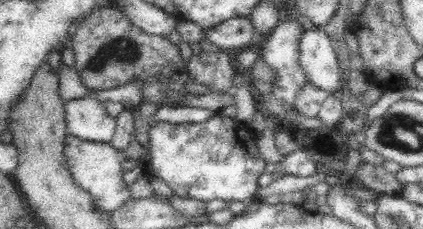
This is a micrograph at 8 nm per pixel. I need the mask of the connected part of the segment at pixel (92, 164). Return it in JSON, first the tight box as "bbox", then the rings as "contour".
{"bbox":[64,135,131,212],"contour":[[[67,135],[64,157],[71,177],[77,185],[91,194],[95,205],[103,211],[114,212],[128,199],[131,199],[131,188],[123,182],[123,171],[120,163],[122,158],[110,143],[85,141],[78,137]]]}

